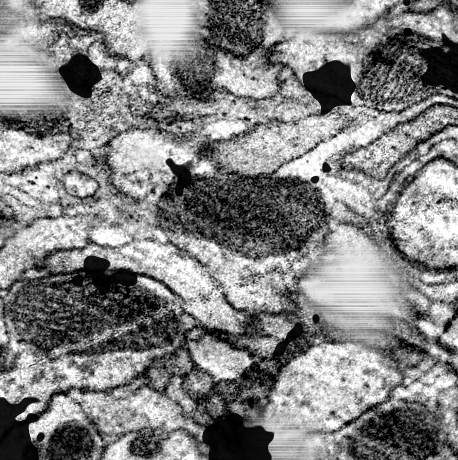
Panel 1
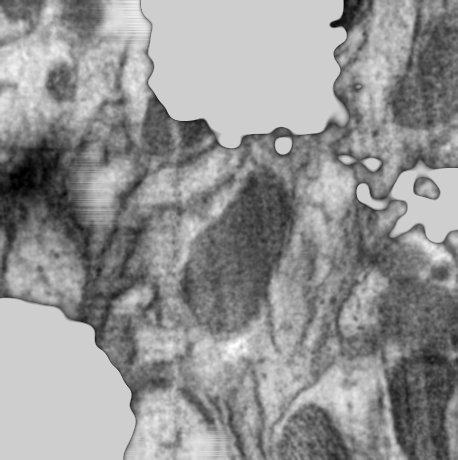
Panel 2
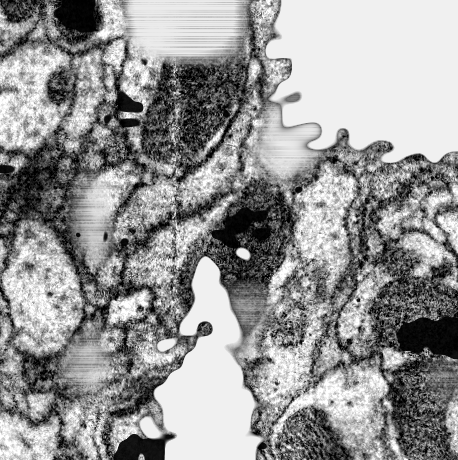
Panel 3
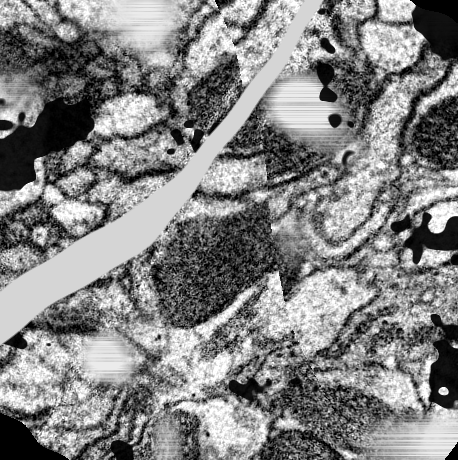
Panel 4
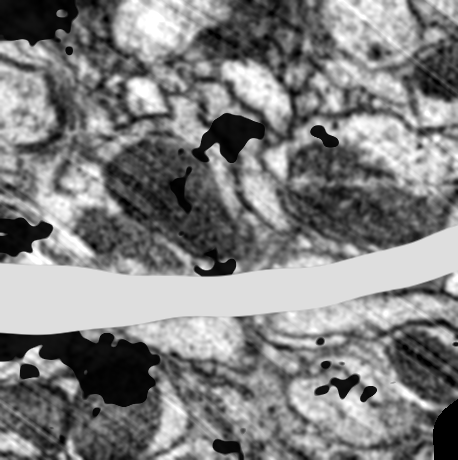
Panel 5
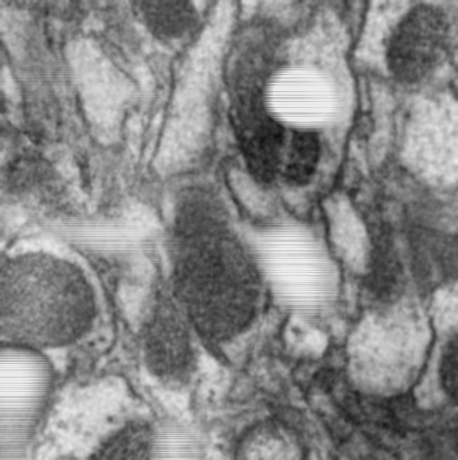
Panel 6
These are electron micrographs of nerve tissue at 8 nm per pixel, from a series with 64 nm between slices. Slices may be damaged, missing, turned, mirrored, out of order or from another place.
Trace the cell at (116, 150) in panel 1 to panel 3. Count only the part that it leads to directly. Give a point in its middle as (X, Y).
(316, 222)

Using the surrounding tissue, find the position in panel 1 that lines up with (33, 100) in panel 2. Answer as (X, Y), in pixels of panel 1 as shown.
(179, 459)

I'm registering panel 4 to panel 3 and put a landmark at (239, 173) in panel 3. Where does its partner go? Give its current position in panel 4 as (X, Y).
(285, 215)

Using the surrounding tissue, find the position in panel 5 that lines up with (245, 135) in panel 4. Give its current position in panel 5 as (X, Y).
(311, 201)

